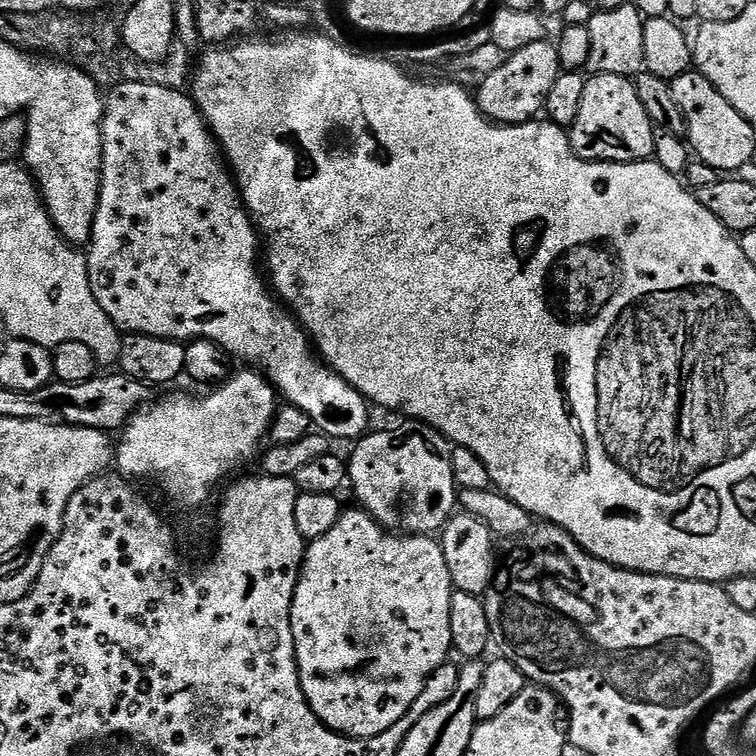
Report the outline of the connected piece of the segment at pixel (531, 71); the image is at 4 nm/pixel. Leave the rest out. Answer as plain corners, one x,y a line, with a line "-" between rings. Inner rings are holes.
545,38
523,46
507,57
504,65
499,66
489,76
479,81
480,93
475,93
477,108
489,120
501,125
527,124
537,119
536,115
544,112
544,99
550,94
550,86
561,74
560,59
556,44

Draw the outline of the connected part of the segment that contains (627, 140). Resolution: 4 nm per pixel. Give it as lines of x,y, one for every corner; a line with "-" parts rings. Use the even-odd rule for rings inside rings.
614,74
589,75
582,90
582,106
570,129
572,149
576,156
605,164
633,164
653,159
654,122
646,114
646,106
636,93
635,83
629,77

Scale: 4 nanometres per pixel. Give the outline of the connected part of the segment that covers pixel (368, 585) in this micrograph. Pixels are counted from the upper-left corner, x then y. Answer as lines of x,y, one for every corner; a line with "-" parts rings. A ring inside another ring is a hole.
352,506
349,512
348,509
341,511
338,522
334,522
331,530
327,534
322,534
322,538
311,541
307,545
290,614
296,647
296,665
300,671
300,685
316,717
333,732
338,732
341,736
350,736
354,740
368,740
371,736
390,730
390,726
394,726
394,722
398,722
398,718
402,718
402,714
406,714
406,710
414,706
418,694
422,694
422,686
426,686
434,670
438,670
438,666
449,663
450,653
453,651
450,638
450,598
453,591
452,575
444,557
444,545
439,539
431,535
393,534
381,528
380,523
359,506

